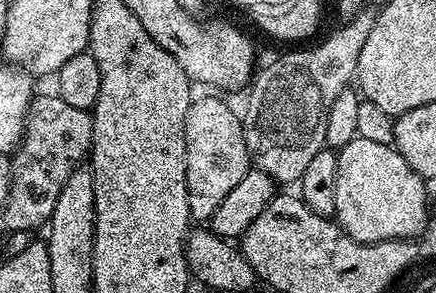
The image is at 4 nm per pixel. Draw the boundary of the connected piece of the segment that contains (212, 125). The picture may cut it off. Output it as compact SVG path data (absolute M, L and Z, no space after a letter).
M207 95L211 96L203 96L200 100L199 97L192 99L189 106L189 114L185 118L187 198L189 200L192 221L195 222L210 221L211 216L217 210L217 206L221 206L221 202L225 202L225 197L229 194L229 190L233 190L233 186L237 186L237 182L241 182L241 178L245 178L245 174L249 171L249 157L247 155L247 147L245 146L242 119L225 101L218 100L215 97L218 95Z

